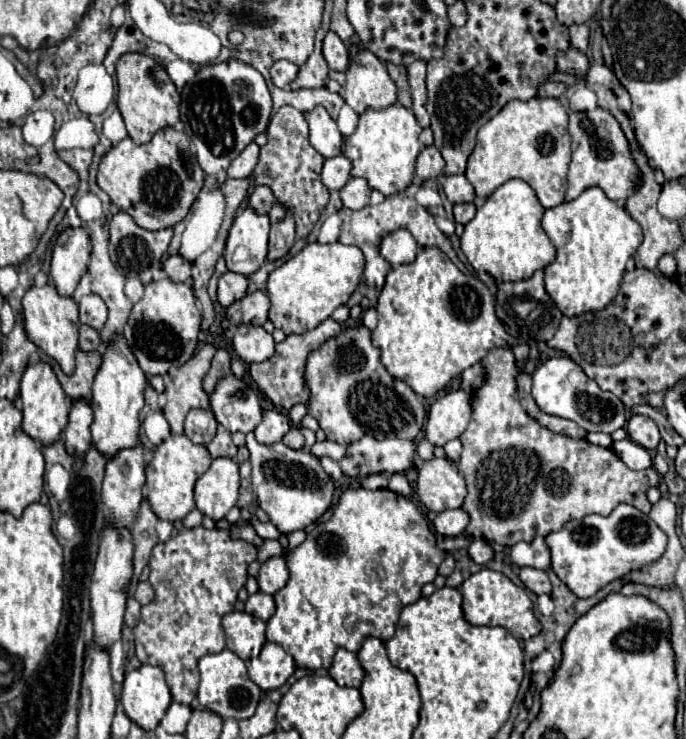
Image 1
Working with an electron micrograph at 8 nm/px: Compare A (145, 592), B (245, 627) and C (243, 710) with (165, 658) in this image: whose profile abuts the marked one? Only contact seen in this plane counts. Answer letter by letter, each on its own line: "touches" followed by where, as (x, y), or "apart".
A: touches (153, 590)
B: touches (222, 626)
C: touches (198, 667)

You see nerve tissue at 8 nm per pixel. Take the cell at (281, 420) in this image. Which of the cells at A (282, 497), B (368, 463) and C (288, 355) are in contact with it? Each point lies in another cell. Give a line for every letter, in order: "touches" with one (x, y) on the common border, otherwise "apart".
A: touches (264, 443)
B: apart
C: touches (281, 410)

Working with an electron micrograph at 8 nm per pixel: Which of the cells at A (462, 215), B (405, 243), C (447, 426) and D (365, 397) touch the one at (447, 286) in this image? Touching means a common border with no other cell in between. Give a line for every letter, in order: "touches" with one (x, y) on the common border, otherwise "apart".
A: apart
B: touches (407, 263)
C: touches (439, 393)
D: touches (388, 371)

